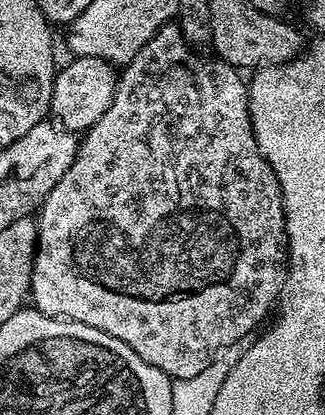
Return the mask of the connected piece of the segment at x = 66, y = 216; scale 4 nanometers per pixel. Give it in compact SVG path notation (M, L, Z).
M164 24L155 35L139 49L137 56L126 63L127 70L118 75L115 95L107 111L82 135L72 166L56 187L49 192L37 211L38 249L32 264L29 298L34 309L53 318L65 318L69 322L89 324L101 332L109 332L117 340L129 344L143 362L157 368L174 380L197 376L225 348L248 337L251 329L272 313L283 293L283 281L287 279L289 251L287 249L287 213L283 207L281 184L273 180L241 180L241 162L229 162L229 154L237 154L241 148L241 134L245 126L251 126L251 113L247 111L245 78L240 71L222 60L216 61L215 74L211 66L196 52L185 35L175 24Z

